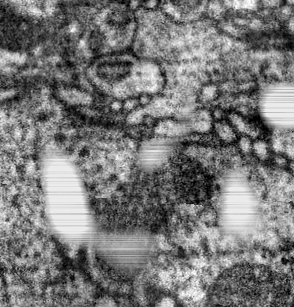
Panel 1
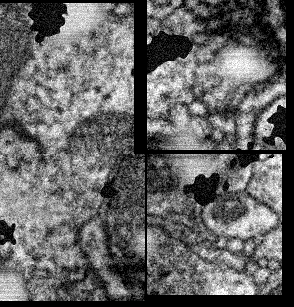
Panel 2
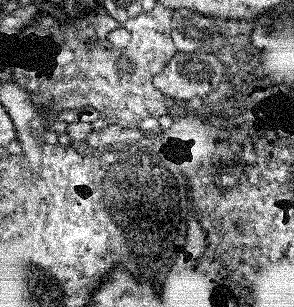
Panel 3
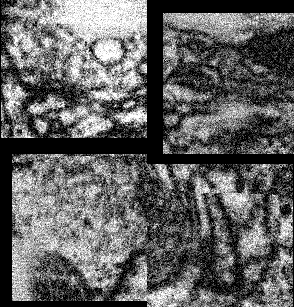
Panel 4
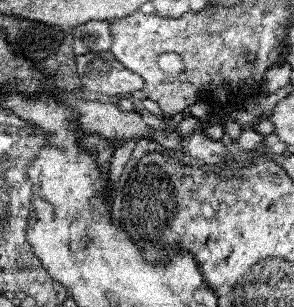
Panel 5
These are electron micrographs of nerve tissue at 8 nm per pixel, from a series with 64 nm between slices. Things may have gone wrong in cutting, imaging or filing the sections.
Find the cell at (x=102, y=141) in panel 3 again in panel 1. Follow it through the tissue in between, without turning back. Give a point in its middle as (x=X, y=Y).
(x=172, y=129)

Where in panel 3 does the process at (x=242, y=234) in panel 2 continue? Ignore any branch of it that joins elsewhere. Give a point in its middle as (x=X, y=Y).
(x=187, y=77)

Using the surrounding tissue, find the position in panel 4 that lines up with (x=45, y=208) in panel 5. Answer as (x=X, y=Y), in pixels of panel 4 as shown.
(x=261, y=223)

